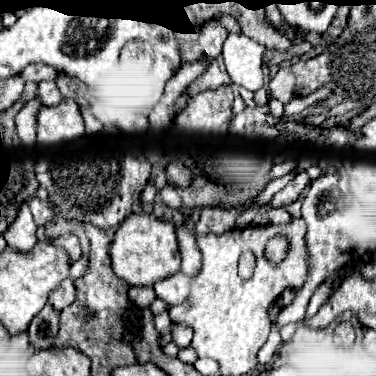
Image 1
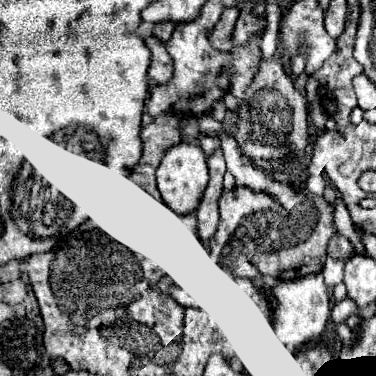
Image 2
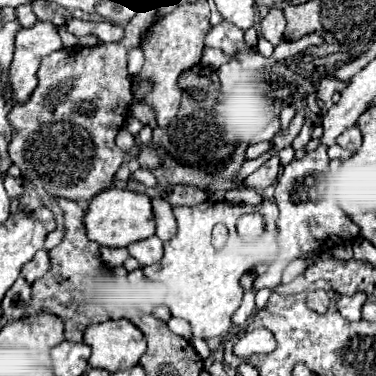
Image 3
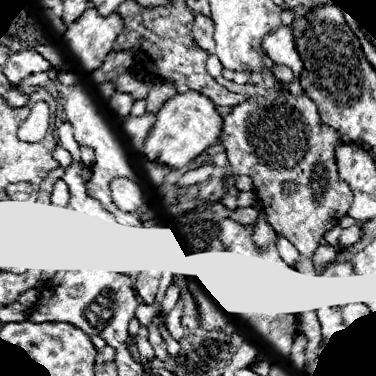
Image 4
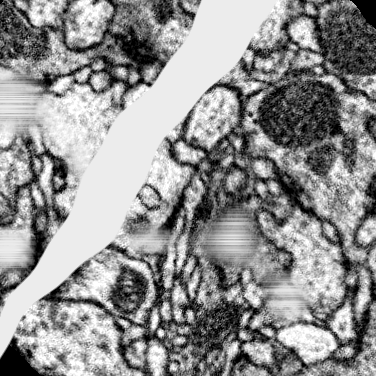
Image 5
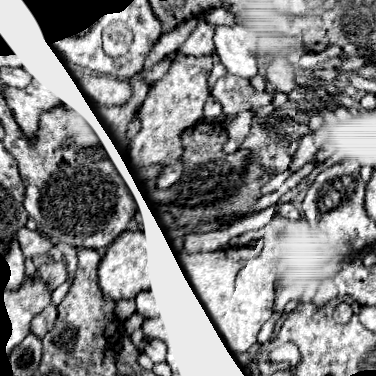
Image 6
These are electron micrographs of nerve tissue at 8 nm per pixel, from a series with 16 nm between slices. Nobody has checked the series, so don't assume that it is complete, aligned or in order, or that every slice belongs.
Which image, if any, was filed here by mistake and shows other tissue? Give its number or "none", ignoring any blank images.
2

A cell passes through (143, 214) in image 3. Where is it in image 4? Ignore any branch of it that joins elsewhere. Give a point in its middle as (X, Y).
(188, 125)

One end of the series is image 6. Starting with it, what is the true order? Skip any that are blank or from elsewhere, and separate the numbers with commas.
6, 5, 1, 3, 4

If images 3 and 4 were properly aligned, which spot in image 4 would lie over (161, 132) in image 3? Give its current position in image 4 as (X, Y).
(218, 217)

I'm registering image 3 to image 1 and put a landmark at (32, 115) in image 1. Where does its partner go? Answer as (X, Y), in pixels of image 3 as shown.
(8, 37)

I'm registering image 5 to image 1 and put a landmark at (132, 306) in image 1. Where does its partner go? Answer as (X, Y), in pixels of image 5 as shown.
(148, 57)

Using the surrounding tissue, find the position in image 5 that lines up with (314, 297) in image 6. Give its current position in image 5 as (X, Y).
(29, 192)

